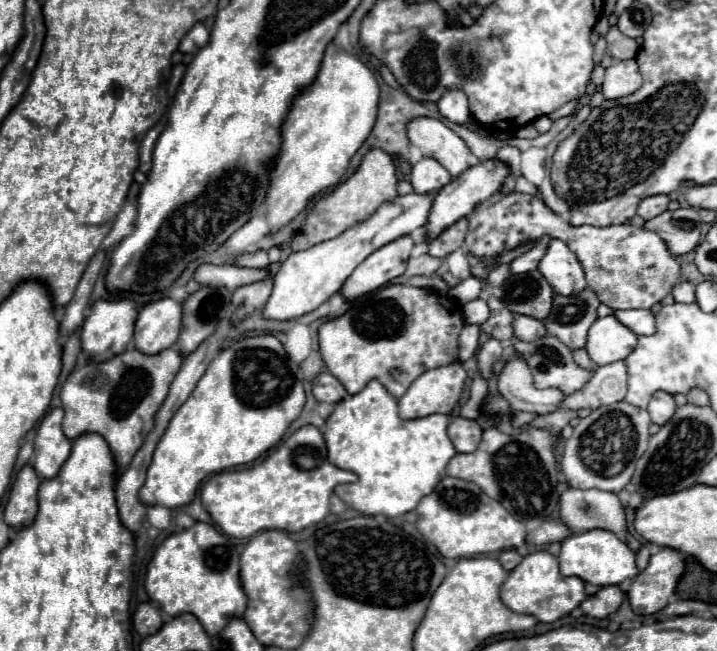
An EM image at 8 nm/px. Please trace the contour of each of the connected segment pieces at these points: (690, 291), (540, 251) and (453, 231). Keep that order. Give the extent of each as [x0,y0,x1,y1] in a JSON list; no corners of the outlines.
[[673,282,695,302],[509,236,549,274],[427,218,467,258]]

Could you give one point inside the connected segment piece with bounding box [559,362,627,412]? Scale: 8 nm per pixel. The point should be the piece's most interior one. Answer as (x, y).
(609, 383)

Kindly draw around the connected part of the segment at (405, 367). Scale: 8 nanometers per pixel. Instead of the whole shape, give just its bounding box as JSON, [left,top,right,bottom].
[319,284,463,398]

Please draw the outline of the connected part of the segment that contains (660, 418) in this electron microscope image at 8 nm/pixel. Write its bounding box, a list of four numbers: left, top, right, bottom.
[647,392,677,426]

